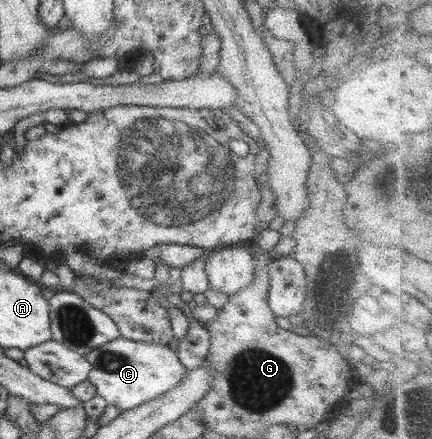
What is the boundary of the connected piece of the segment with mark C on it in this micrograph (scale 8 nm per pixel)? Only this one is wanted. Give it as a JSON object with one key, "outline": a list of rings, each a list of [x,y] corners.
{"outline":[[[119,337],[115,341],[105,343],[84,356],[91,364],[88,381],[95,386],[98,396],[107,404],[123,410],[133,409],[159,399],[173,387],[181,383],[189,371],[176,353],[174,344],[135,342]]]}

